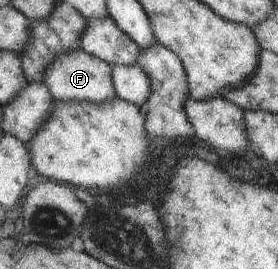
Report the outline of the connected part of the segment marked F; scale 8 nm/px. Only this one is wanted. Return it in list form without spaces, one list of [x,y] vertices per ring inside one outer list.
[[[80,48],[70,52],[60,52],[59,56],[51,61],[51,67],[43,73],[43,77],[50,93],[58,101],[82,100],[100,103],[118,98],[112,81],[111,65]]]

